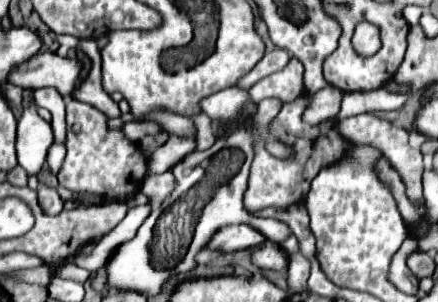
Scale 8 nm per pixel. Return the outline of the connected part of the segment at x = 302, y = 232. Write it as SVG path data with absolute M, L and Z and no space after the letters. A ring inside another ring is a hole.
M295 204L289 210L267 208L267 210L261 210L257 214L261 214L261 218L277 218L277 220L283 220L285 224L289 224L289 228L293 230L293 234L299 240L299 254L305 256L307 260L313 258L315 242L313 242L313 234L311 234L311 228L309 228L309 214L307 214L303 204L301 206Z

